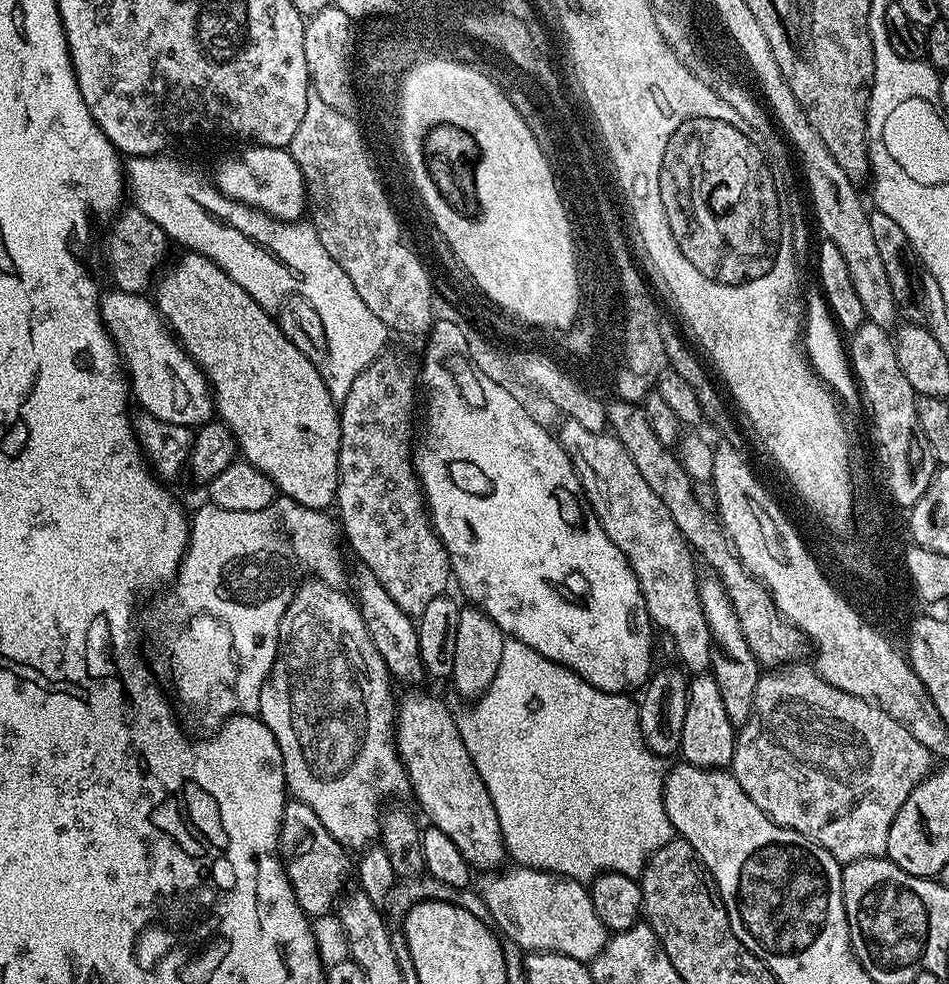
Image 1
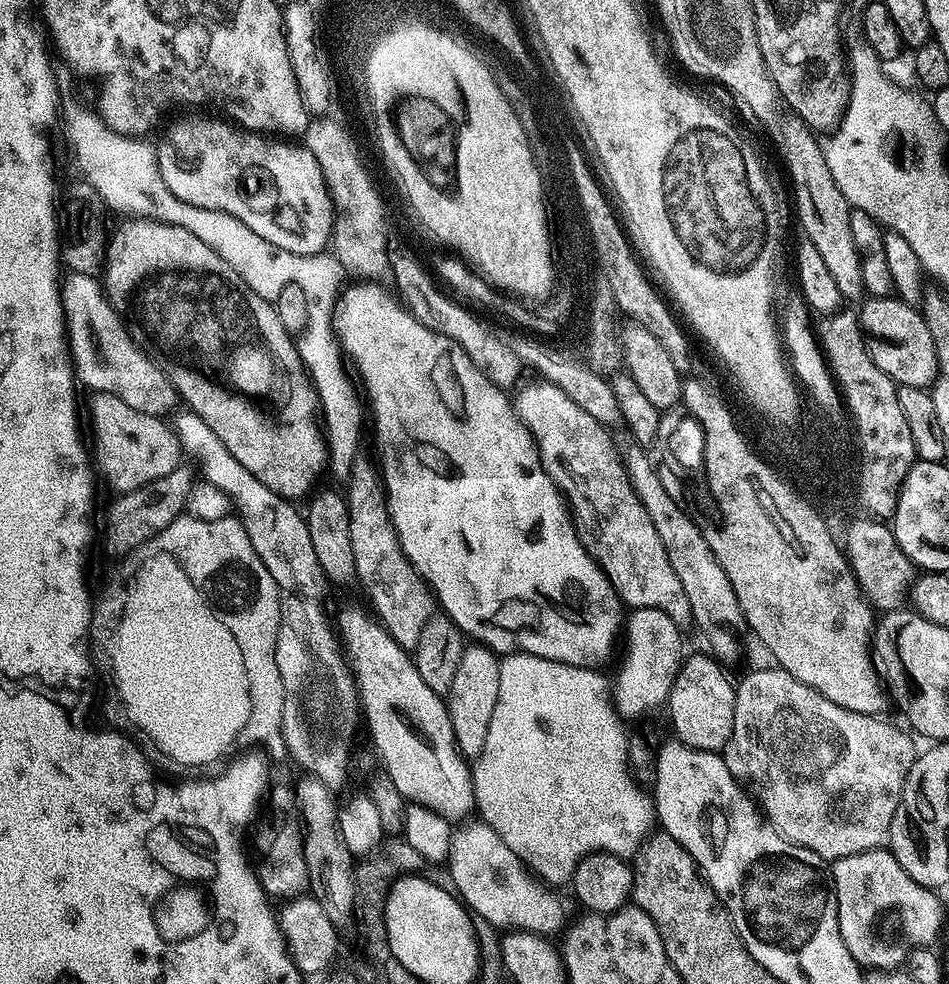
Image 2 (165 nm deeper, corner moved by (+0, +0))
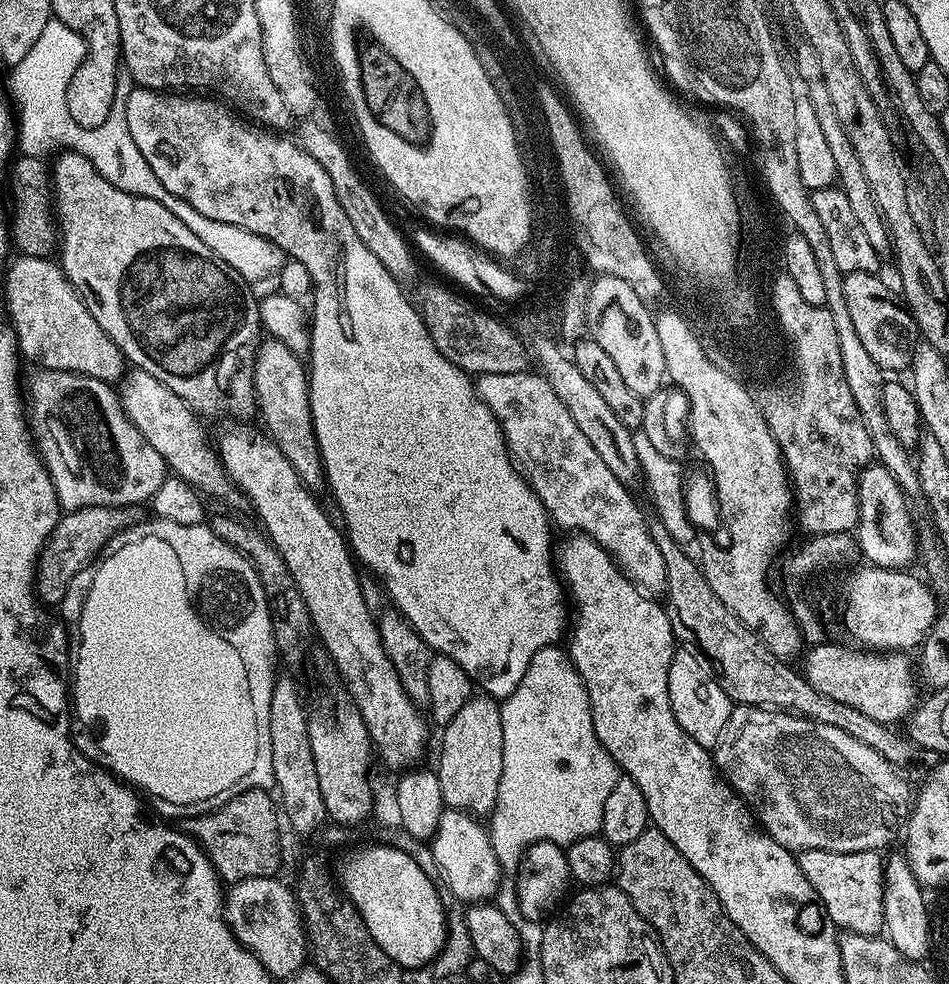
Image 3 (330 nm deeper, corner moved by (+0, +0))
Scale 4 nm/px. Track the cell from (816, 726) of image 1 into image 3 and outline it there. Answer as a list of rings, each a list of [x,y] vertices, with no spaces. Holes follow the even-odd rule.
[[[738,704],[733,707],[730,718],[726,718],[726,726],[722,726],[722,734],[718,738],[714,749],[714,759],[716,762],[717,769],[722,773],[725,780],[731,784],[732,789],[736,792],[737,796],[748,805],[753,816],[756,817],[761,828],[768,833],[769,836],[774,838],[774,842],[781,844],[783,848],[787,848],[789,852],[793,854],[799,854],[806,850],[830,850],[831,852],[880,852],[884,850],[884,847],[891,842],[896,836],[896,831],[901,831],[902,825],[905,823],[906,817],[910,812],[910,796],[908,800],[908,784],[899,776],[897,765],[894,765],[888,761],[885,756],[878,754],[878,750],[874,750],[870,746],[866,746],[865,743],[860,742],[858,738],[850,738],[850,734],[846,734],[846,730],[838,730],[838,726],[826,726],[826,722],[818,722],[812,720],[808,716],[797,716],[795,712],[785,712],[783,710],[777,710],[775,708],[759,708],[753,704]]]

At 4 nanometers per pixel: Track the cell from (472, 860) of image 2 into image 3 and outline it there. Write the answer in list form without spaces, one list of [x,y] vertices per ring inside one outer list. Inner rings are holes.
[[[446,810],[438,822],[438,830],[433,834],[430,841],[434,862],[441,876],[439,876],[439,879],[446,886],[450,886],[454,890],[454,894],[468,906],[491,901],[493,899],[492,895],[500,888],[500,880],[502,881],[500,863],[494,854],[494,846],[492,845],[489,829],[485,825],[483,828],[476,820],[479,819],[475,815],[459,810]]]

